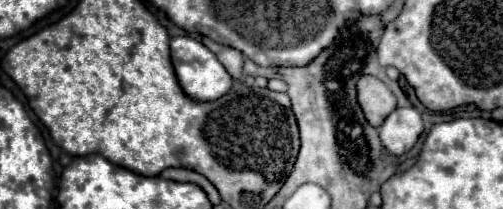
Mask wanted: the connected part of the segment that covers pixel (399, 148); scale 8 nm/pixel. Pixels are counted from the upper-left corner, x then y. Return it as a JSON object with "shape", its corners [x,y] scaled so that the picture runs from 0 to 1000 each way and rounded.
{"shape":[[[821,512],[785,522],[753,608],[757,694],[777,742],[805,742],[841,636],[837,541]]]}

